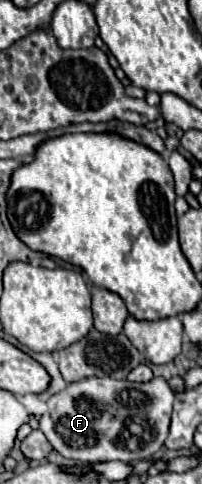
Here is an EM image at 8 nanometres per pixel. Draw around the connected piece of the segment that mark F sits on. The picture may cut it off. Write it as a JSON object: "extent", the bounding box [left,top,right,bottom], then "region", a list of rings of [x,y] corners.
{"extent":[39,377,175,461],"region":[[[89,377],[79,383],[71,383],[61,393],[49,397],[49,409],[41,417],[39,425],[51,447],[73,461],[147,461],[167,439],[173,397],[175,395],[163,377],[153,377],[147,383]]]}

